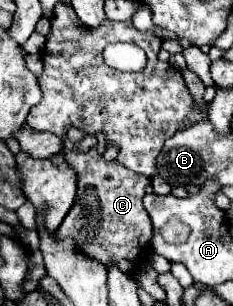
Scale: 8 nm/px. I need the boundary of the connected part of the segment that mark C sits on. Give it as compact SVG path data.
M95 147L85 153L63 151L63 157L77 171L77 201L59 225L57 235L75 237L79 249L103 265L117 263L121 271L131 271L143 251L143 243L153 235L151 219L143 207L143 195L149 179L129 171L117 161L105 161Z

